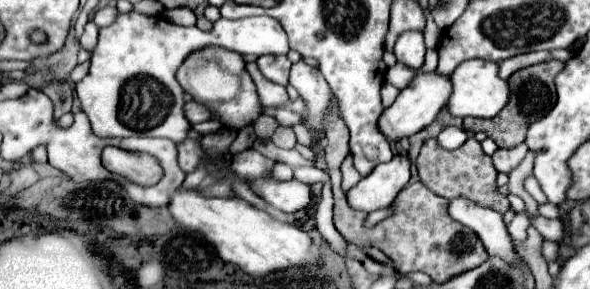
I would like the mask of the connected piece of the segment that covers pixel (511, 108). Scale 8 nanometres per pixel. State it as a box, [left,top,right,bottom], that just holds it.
[464,59,564,147]

